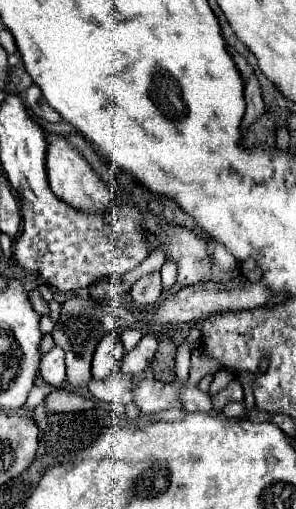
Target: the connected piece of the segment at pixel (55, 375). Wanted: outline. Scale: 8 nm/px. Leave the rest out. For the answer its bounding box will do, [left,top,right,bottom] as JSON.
[41,346,65,386]

